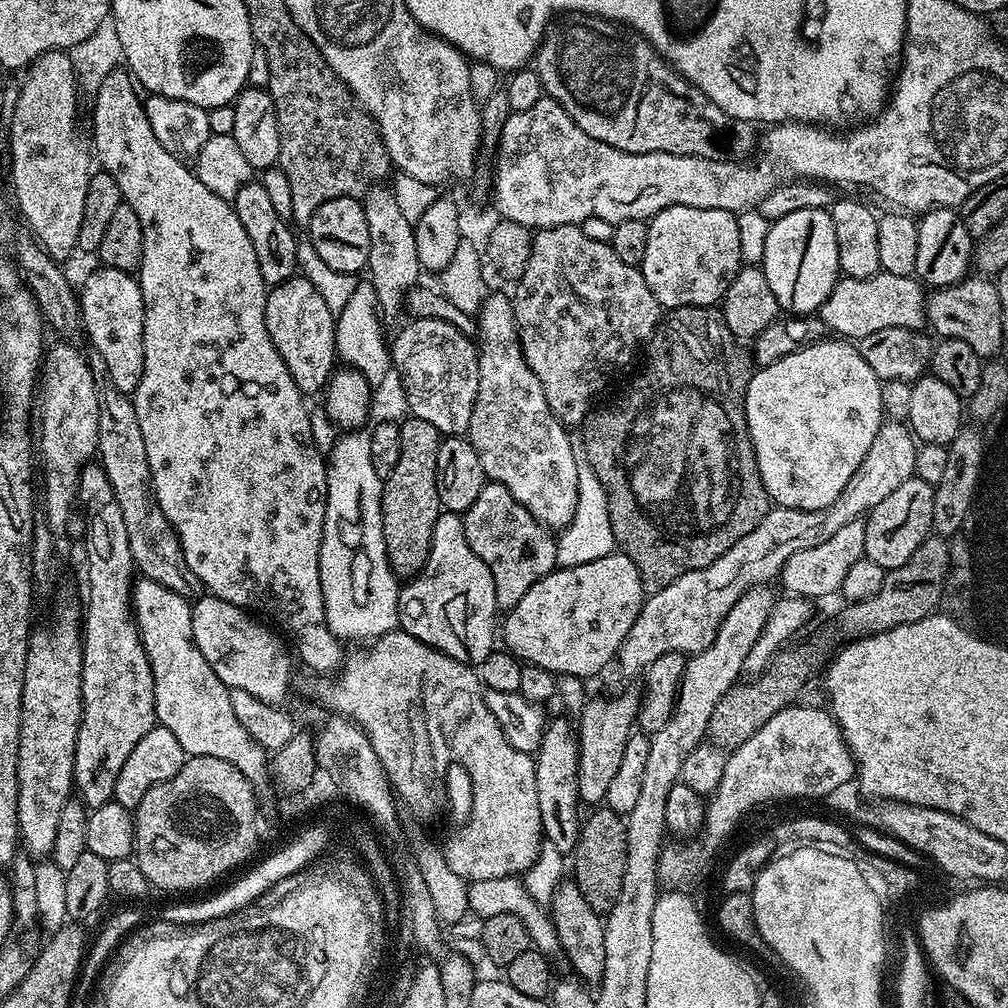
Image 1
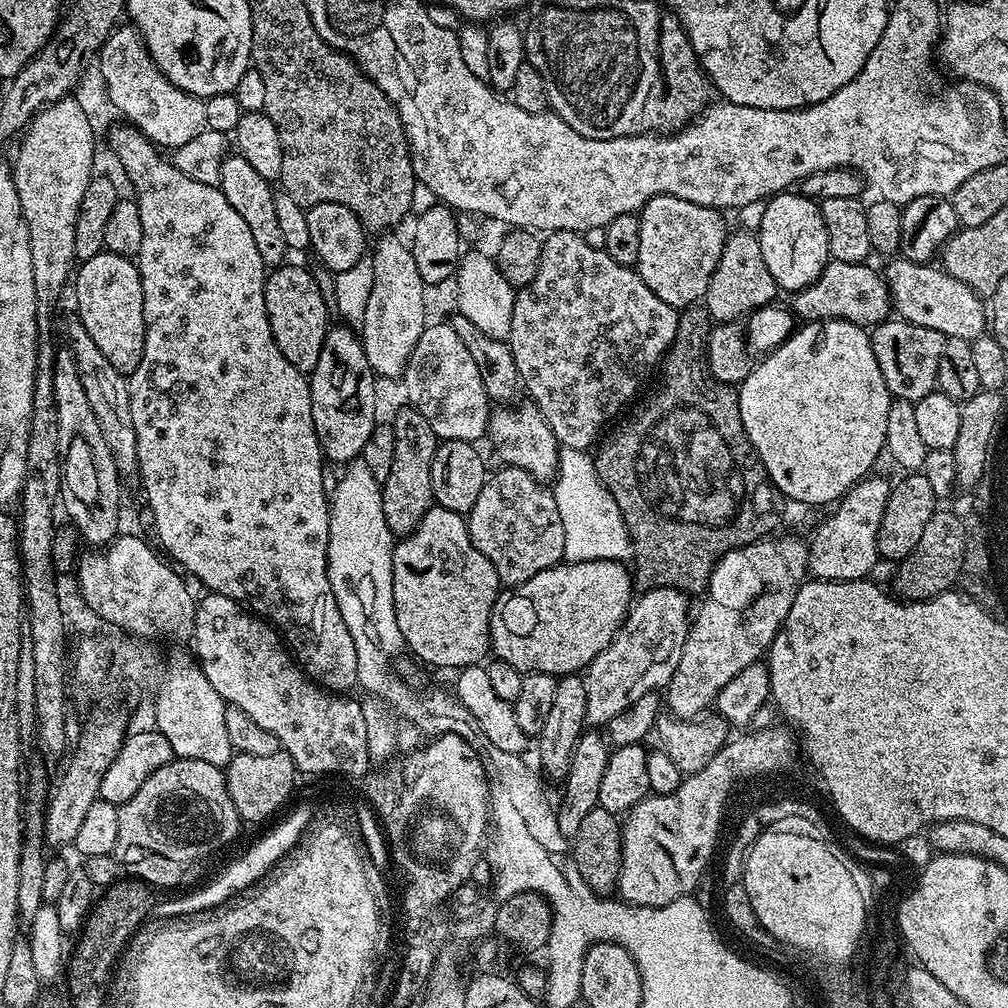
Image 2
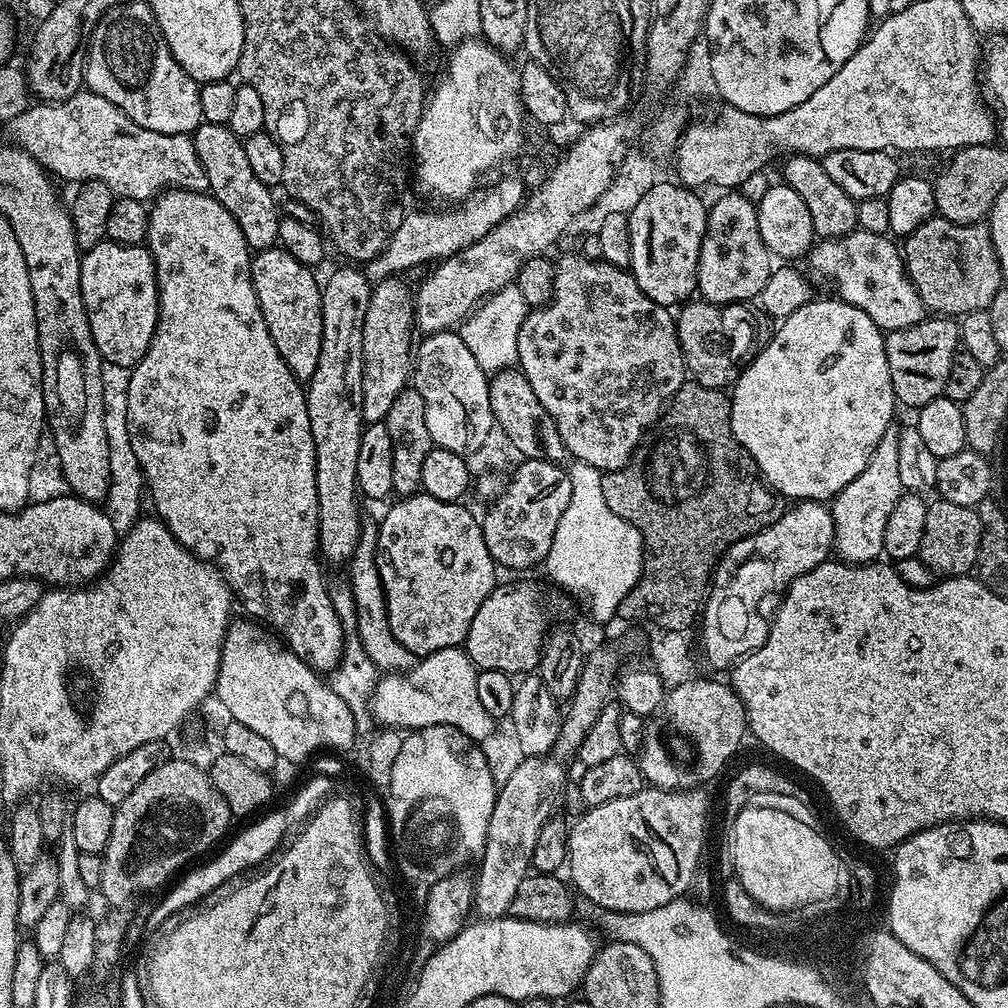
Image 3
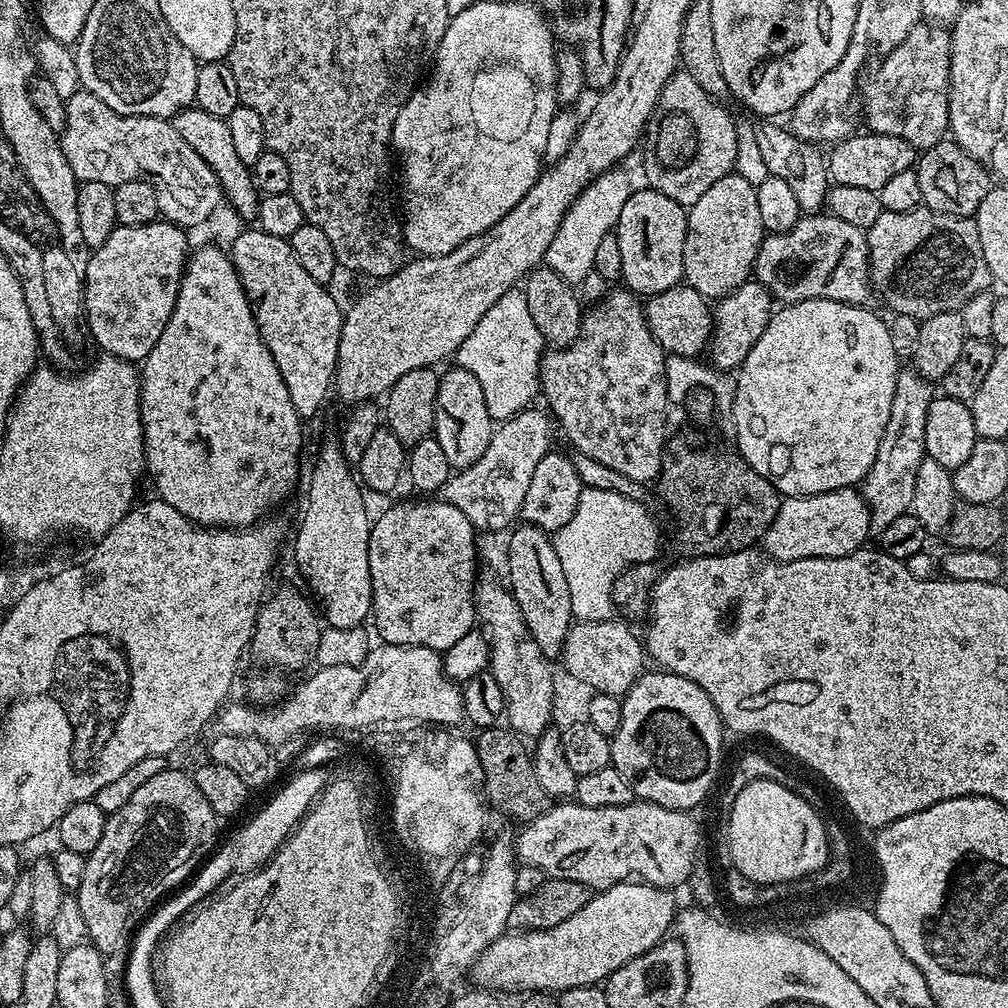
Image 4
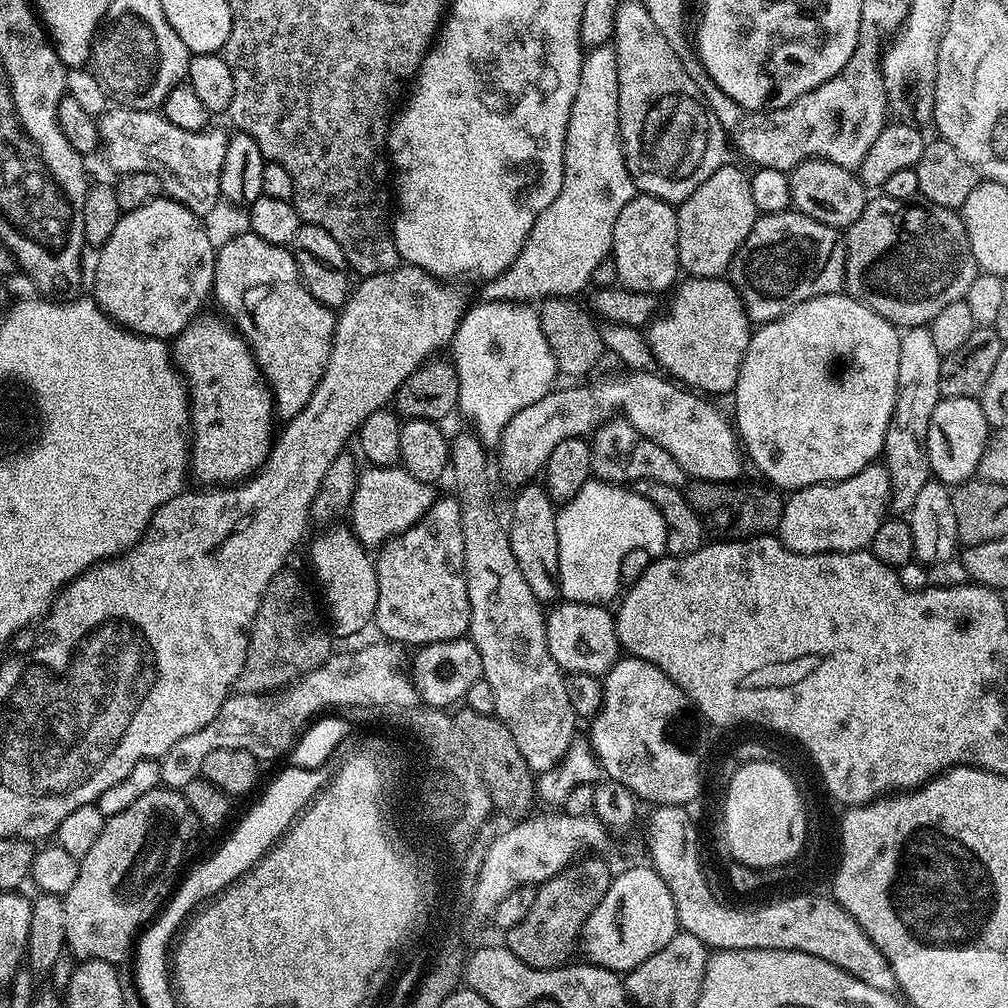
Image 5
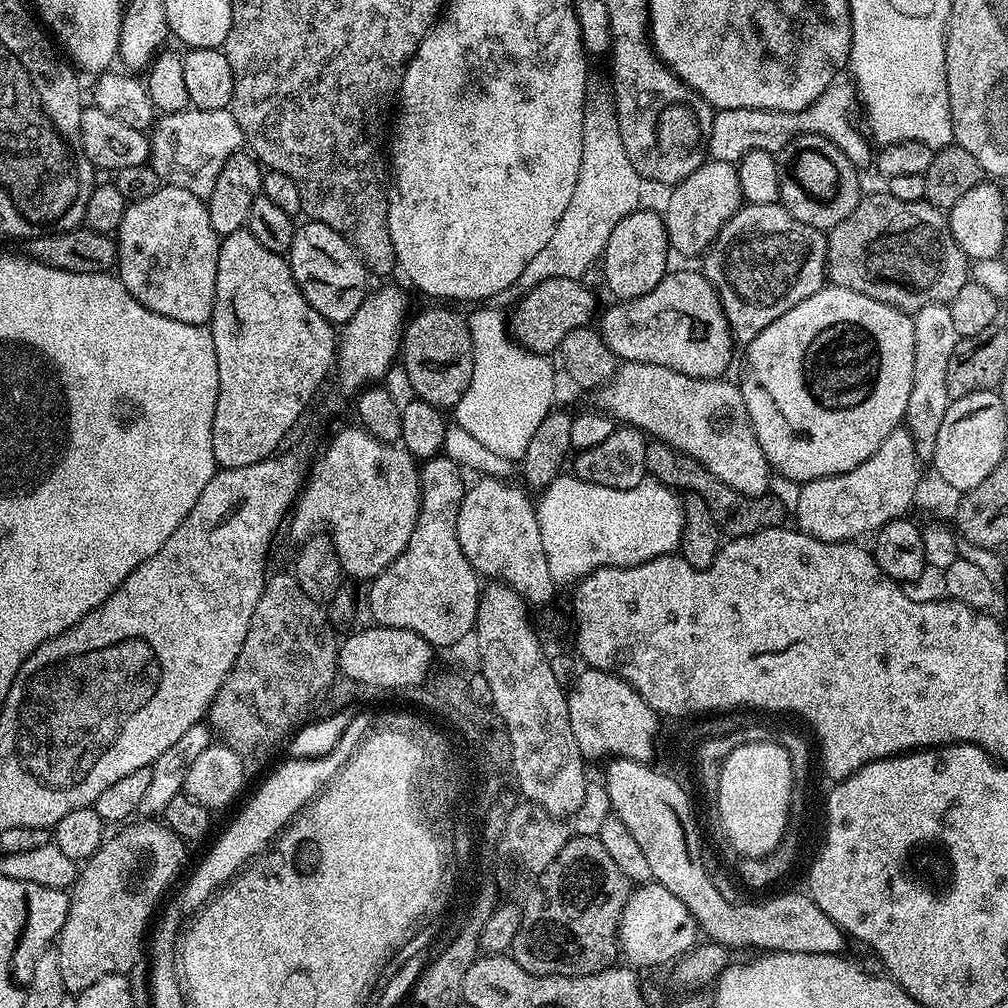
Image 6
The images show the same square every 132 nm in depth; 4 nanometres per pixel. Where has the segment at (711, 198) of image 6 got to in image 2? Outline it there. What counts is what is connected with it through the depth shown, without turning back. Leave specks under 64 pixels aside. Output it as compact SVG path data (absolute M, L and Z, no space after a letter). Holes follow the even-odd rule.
M748 230L733 231L724 243L722 258L710 278L708 292L702 301L709 317L716 322L736 322L747 317L748 313L773 303L776 296L778 289L770 270L766 270L766 258L762 258L759 239Z

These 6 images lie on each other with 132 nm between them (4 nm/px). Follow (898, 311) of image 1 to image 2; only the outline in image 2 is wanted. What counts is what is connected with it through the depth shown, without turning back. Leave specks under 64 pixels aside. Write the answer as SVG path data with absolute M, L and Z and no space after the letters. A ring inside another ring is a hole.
M829 259L828 265L818 274L809 288L791 297L790 308L801 321L845 320L865 330L889 319L892 298L888 294L887 283L879 271L868 268L867 263L851 264Z

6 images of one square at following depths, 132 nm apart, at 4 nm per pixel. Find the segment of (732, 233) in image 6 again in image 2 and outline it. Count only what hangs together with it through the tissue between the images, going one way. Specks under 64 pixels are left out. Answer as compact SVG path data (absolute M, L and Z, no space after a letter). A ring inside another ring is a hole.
M903 258L889 260L892 261L889 262L888 269L883 269L882 275L892 298L892 308L899 319L938 330L946 338L953 336L971 342L977 336L985 335L990 324L985 301L980 293L966 286L966 282L958 282L958 278L939 267L932 268L931 263L915 264Z

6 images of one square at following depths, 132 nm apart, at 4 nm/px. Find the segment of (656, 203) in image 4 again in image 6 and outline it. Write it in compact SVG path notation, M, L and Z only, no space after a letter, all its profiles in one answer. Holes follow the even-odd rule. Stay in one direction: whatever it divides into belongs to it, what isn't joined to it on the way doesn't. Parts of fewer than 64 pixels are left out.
M647 210L632 212L618 222L604 248L602 263L606 274L607 291L612 291L616 295L615 299L620 302L633 300L642 294L650 294L650 290L654 290L654 286L658 286L658 282L662 282L662 278L670 271L668 256L670 257L670 245L663 215Z

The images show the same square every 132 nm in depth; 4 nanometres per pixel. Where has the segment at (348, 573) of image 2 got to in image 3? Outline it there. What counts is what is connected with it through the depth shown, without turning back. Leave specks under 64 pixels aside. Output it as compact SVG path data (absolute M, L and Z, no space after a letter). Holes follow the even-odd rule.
M365 523L361 527L360 538L351 556L350 566L352 566L350 581L357 608L355 632L360 636L366 654L379 665L381 673L403 674L407 672L414 663L414 657L410 650L406 650L406 646L402 646L402 642L398 642L398 638L394 638L394 634L388 628L388 602L384 598L384 584L380 580L382 568L378 563L378 528L375 523ZM384 652L386 652L386 661L383 662Z

